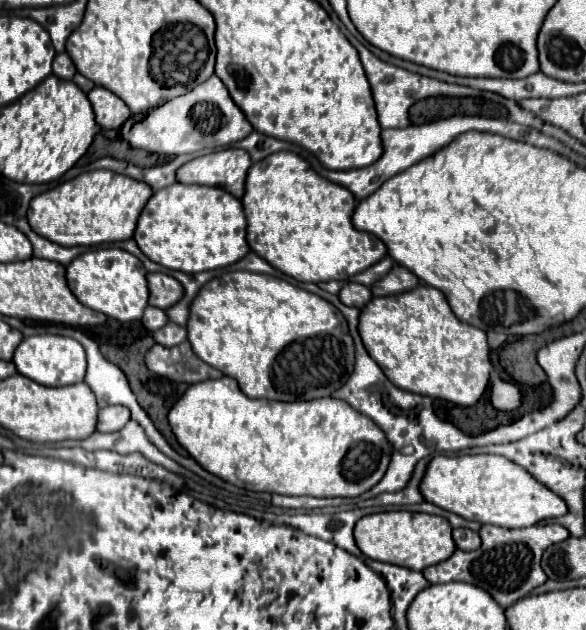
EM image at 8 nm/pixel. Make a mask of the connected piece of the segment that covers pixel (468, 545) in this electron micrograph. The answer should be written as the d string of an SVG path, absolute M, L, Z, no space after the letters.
M456 528L452 532L452 536L454 536L454 542L456 542L456 546L460 550L476 550L482 544L480 534L478 532L472 532L470 528Z

